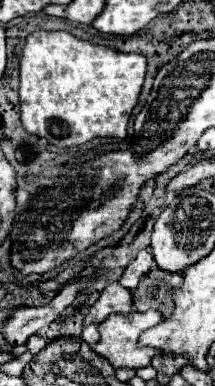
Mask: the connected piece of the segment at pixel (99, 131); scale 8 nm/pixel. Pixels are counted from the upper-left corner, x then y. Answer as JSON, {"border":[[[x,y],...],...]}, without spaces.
{"border":[[[35,31],[27,37],[21,55],[21,123],[25,131],[45,137],[57,147],[83,145],[95,137],[125,139],[131,111],[137,105],[147,73],[147,59],[139,53],[119,53],[73,37],[67,31]]]}

